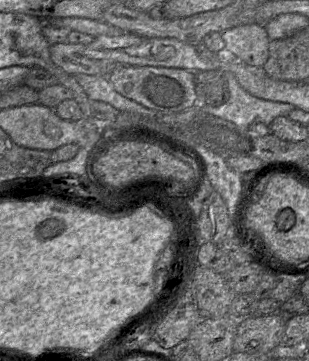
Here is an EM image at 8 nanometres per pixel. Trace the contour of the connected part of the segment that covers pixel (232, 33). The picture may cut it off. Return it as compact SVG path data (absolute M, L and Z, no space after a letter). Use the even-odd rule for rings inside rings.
M251 23L229 28L221 33L226 53L233 54L239 61L262 68L269 56L267 31L264 26Z

